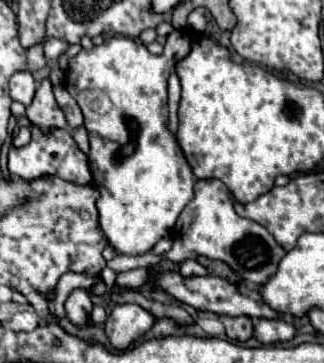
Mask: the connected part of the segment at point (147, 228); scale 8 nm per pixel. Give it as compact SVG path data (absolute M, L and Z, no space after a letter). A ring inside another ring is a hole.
M173 31L167 37L161 55L153 55L145 45L125 37L111 37L93 49L81 49L69 61L67 91L79 103L85 127L89 131L89 165L95 185L101 193L97 199L99 225L109 245L123 255L145 255L153 245L169 233L183 207L193 199L193 173L187 165L181 147L167 129L167 79L175 63L191 51L191 39L183 31Z

